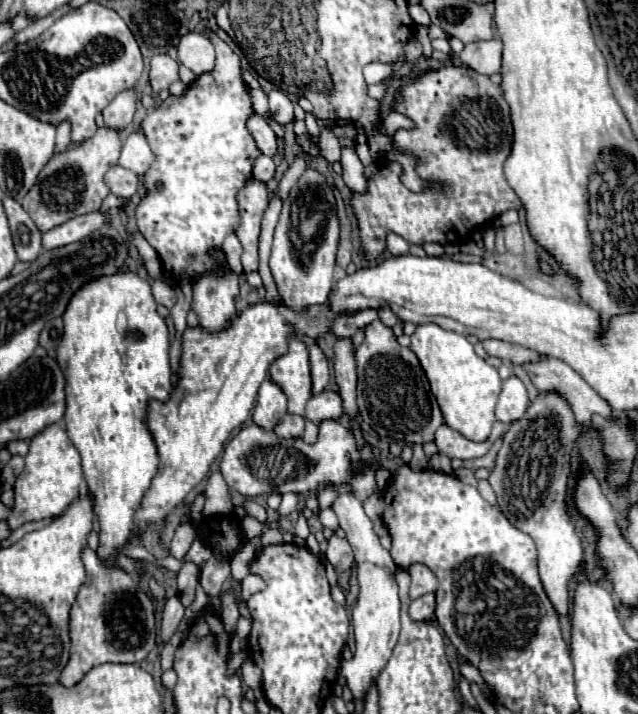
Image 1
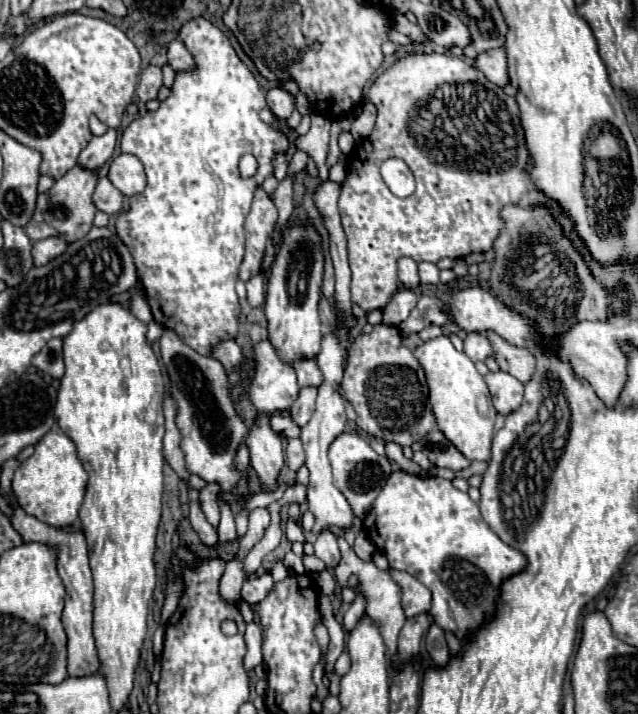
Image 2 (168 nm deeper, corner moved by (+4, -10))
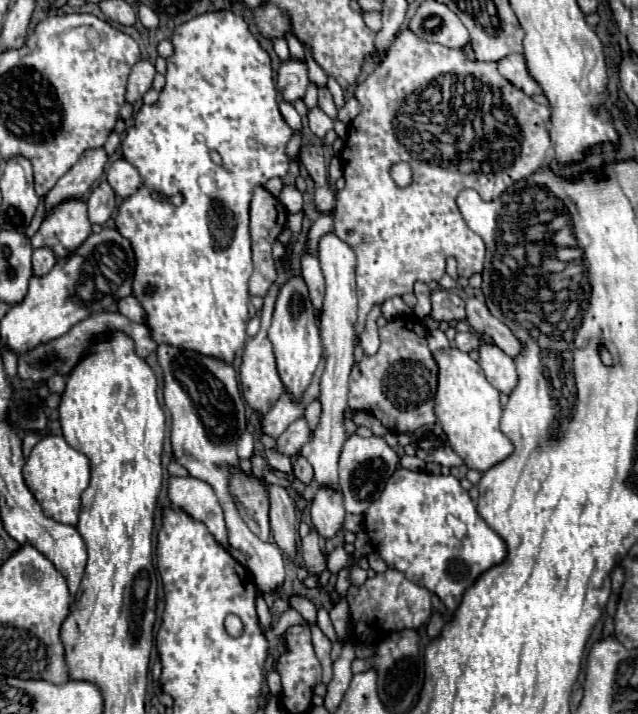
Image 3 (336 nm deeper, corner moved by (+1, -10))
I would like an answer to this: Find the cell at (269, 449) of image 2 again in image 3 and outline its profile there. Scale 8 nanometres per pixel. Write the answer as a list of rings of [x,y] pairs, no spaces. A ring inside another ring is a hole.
[[[270,485],[270,527],[276,545],[294,561],[298,551],[298,531],[296,531],[296,505],[290,499],[290,495],[280,485]]]

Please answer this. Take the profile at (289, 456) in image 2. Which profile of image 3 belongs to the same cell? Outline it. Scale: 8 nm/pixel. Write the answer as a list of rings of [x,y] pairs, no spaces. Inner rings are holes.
[[[302,455],[294,457],[292,465],[294,465],[294,475],[296,475],[304,485],[312,485],[312,483],[314,483],[314,471],[312,471],[310,463],[308,463]]]

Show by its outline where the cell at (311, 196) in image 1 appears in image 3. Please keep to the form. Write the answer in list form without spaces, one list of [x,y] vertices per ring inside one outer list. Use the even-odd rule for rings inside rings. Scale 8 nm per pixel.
[[[290,277],[278,291],[268,337],[270,337],[272,347],[274,347],[278,375],[284,383],[284,389],[294,397],[294,401],[302,399],[302,395],[308,389],[312,375],[318,367],[318,361],[322,357],[322,339],[320,339],[318,325],[316,325],[312,311],[314,311],[314,307],[310,303],[304,279],[302,277]]]

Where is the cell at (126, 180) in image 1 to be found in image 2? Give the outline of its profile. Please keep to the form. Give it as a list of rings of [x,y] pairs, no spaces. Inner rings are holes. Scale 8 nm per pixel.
[[[99,177],[93,193],[93,203],[99,211],[107,215],[117,215],[123,207],[123,193],[109,181],[109,177]]]

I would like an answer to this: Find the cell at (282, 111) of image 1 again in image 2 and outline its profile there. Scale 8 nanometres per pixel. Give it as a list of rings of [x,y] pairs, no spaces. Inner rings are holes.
[[[275,87],[275,89],[271,89],[271,91],[267,93],[267,105],[269,105],[271,113],[273,113],[279,121],[285,121],[285,119],[291,115],[291,111],[295,109],[293,97],[291,97],[285,89],[281,89],[281,87]]]

